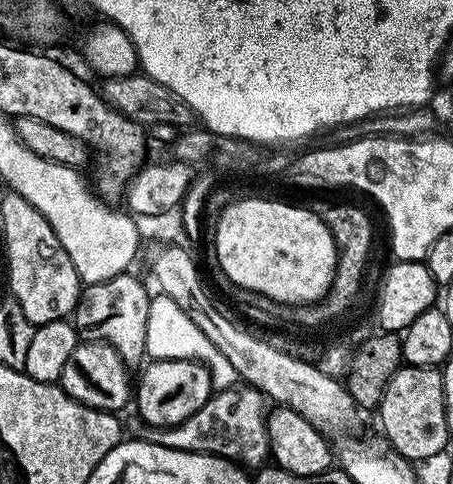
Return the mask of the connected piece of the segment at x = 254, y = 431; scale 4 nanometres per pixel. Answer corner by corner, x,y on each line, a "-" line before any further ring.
236,384
228,390
212,393
211,399
197,408
189,420
176,426
148,426
143,418
132,418
129,434
135,440
146,440
165,448
188,450
194,454
216,454
218,458
225,458
244,467
262,467
262,462
271,458
269,399
255,386

